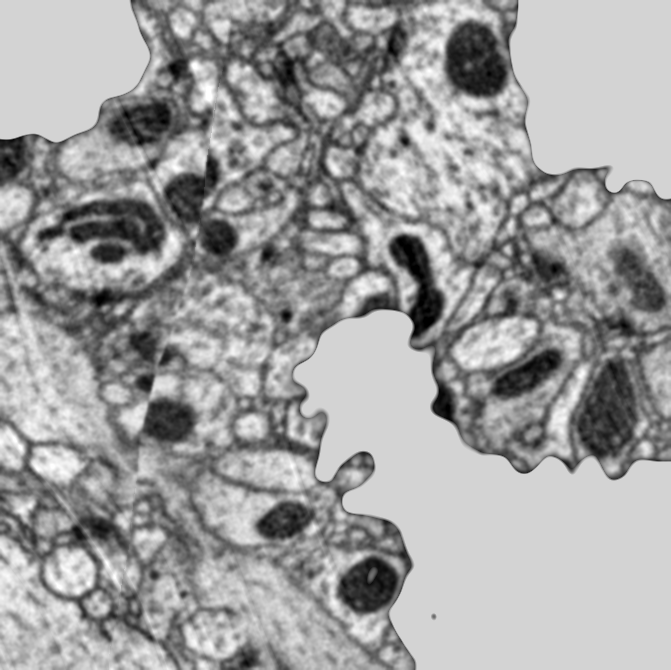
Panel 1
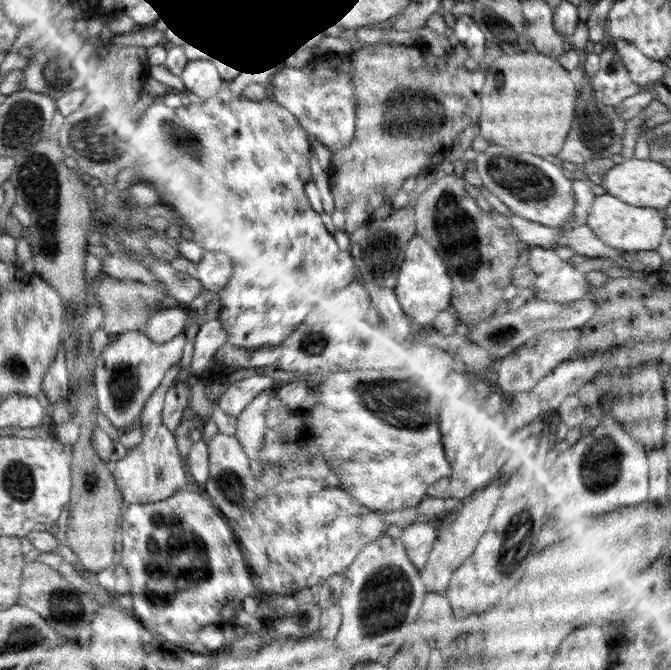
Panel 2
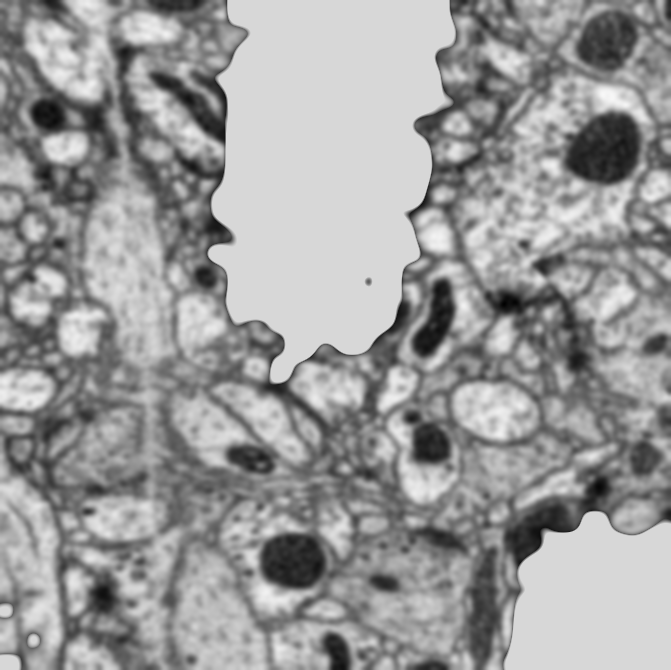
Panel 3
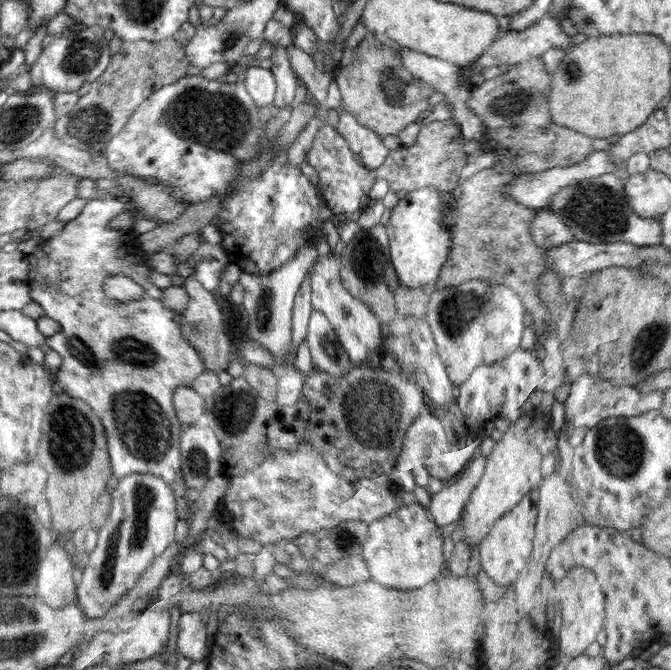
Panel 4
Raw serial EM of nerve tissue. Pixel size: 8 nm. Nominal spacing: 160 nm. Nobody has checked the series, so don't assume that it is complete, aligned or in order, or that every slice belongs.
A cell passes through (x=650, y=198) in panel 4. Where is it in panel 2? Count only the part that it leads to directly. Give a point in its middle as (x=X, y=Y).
(x=643, y=182)

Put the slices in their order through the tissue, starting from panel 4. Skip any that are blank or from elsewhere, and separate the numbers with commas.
4, 3, 1, 2

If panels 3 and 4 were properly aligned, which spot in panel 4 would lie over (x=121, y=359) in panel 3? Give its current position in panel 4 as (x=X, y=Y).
(x=439, y=648)

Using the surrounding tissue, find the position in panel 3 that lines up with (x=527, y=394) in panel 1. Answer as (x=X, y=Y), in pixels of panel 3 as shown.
(x=500, y=477)

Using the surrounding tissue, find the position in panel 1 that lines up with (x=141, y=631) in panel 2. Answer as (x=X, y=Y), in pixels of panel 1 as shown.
(x=24, y=232)

